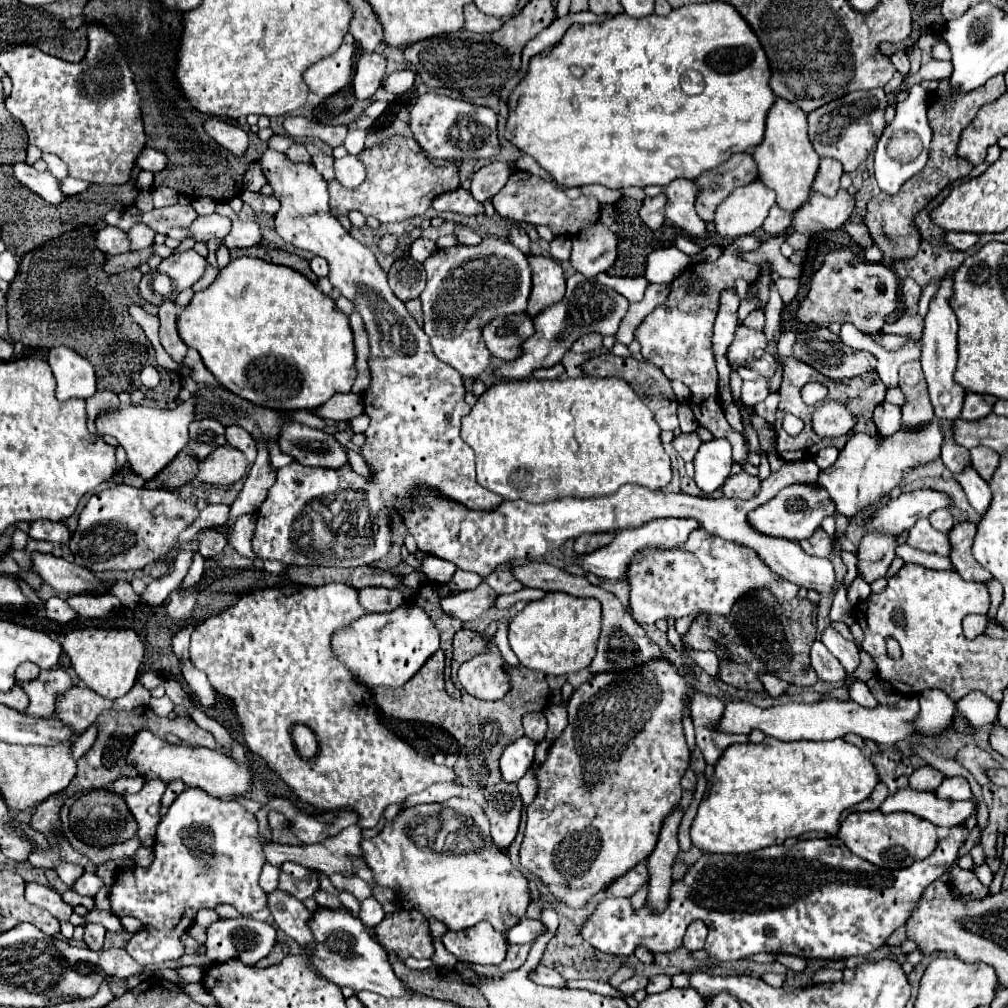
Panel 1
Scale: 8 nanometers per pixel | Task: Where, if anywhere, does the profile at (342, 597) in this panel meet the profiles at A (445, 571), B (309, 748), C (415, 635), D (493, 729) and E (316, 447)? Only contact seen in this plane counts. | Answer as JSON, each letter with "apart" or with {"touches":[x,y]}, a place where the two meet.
{"A":"apart","B":{"touches":[295,745]},"C":{"touches":[343,661]},"D":{"touches":[374,699]},"E":"apart"}

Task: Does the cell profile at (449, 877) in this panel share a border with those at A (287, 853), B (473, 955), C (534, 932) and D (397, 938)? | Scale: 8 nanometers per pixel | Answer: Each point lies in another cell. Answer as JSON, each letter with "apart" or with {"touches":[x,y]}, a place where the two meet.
{"A":{"touches":[362,850]},"B":{"touches":[476,924]},"C":{"touches":[515,925]},"D":{"touches":[417,910]}}

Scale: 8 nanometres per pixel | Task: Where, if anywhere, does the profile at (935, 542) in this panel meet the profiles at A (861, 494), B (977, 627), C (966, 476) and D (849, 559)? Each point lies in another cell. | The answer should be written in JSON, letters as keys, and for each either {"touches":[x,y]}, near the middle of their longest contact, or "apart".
{"A":"apart","B":"apart","C":"apart","D":"apart"}

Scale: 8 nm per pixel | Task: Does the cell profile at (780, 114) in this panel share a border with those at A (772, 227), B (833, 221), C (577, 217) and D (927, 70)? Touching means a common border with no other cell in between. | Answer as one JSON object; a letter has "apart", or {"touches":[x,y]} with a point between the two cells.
{"A":{"touches":[783,209]},"B":{"touches":[805,205]},"C":"apart","D":"apart"}

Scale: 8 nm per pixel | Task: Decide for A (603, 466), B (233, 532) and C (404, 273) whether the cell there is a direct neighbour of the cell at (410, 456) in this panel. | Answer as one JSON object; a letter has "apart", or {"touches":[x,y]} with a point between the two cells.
{"A":{"touches":[474,459]},"B":{"touches":[252,536]},"C":{"touches":[391,288]}}

